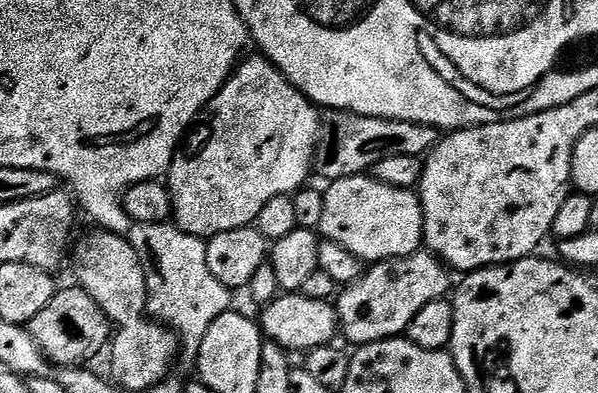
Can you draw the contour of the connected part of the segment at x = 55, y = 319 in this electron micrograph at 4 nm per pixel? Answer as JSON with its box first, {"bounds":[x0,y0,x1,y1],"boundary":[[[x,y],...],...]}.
{"bounds":[29,287,112,367],"boundary":[[[81,287],[74,289],[59,288],[54,298],[29,323],[32,339],[40,347],[40,351],[50,360],[50,364],[59,367],[82,367],[101,351],[111,344],[112,324],[101,310]]]}

